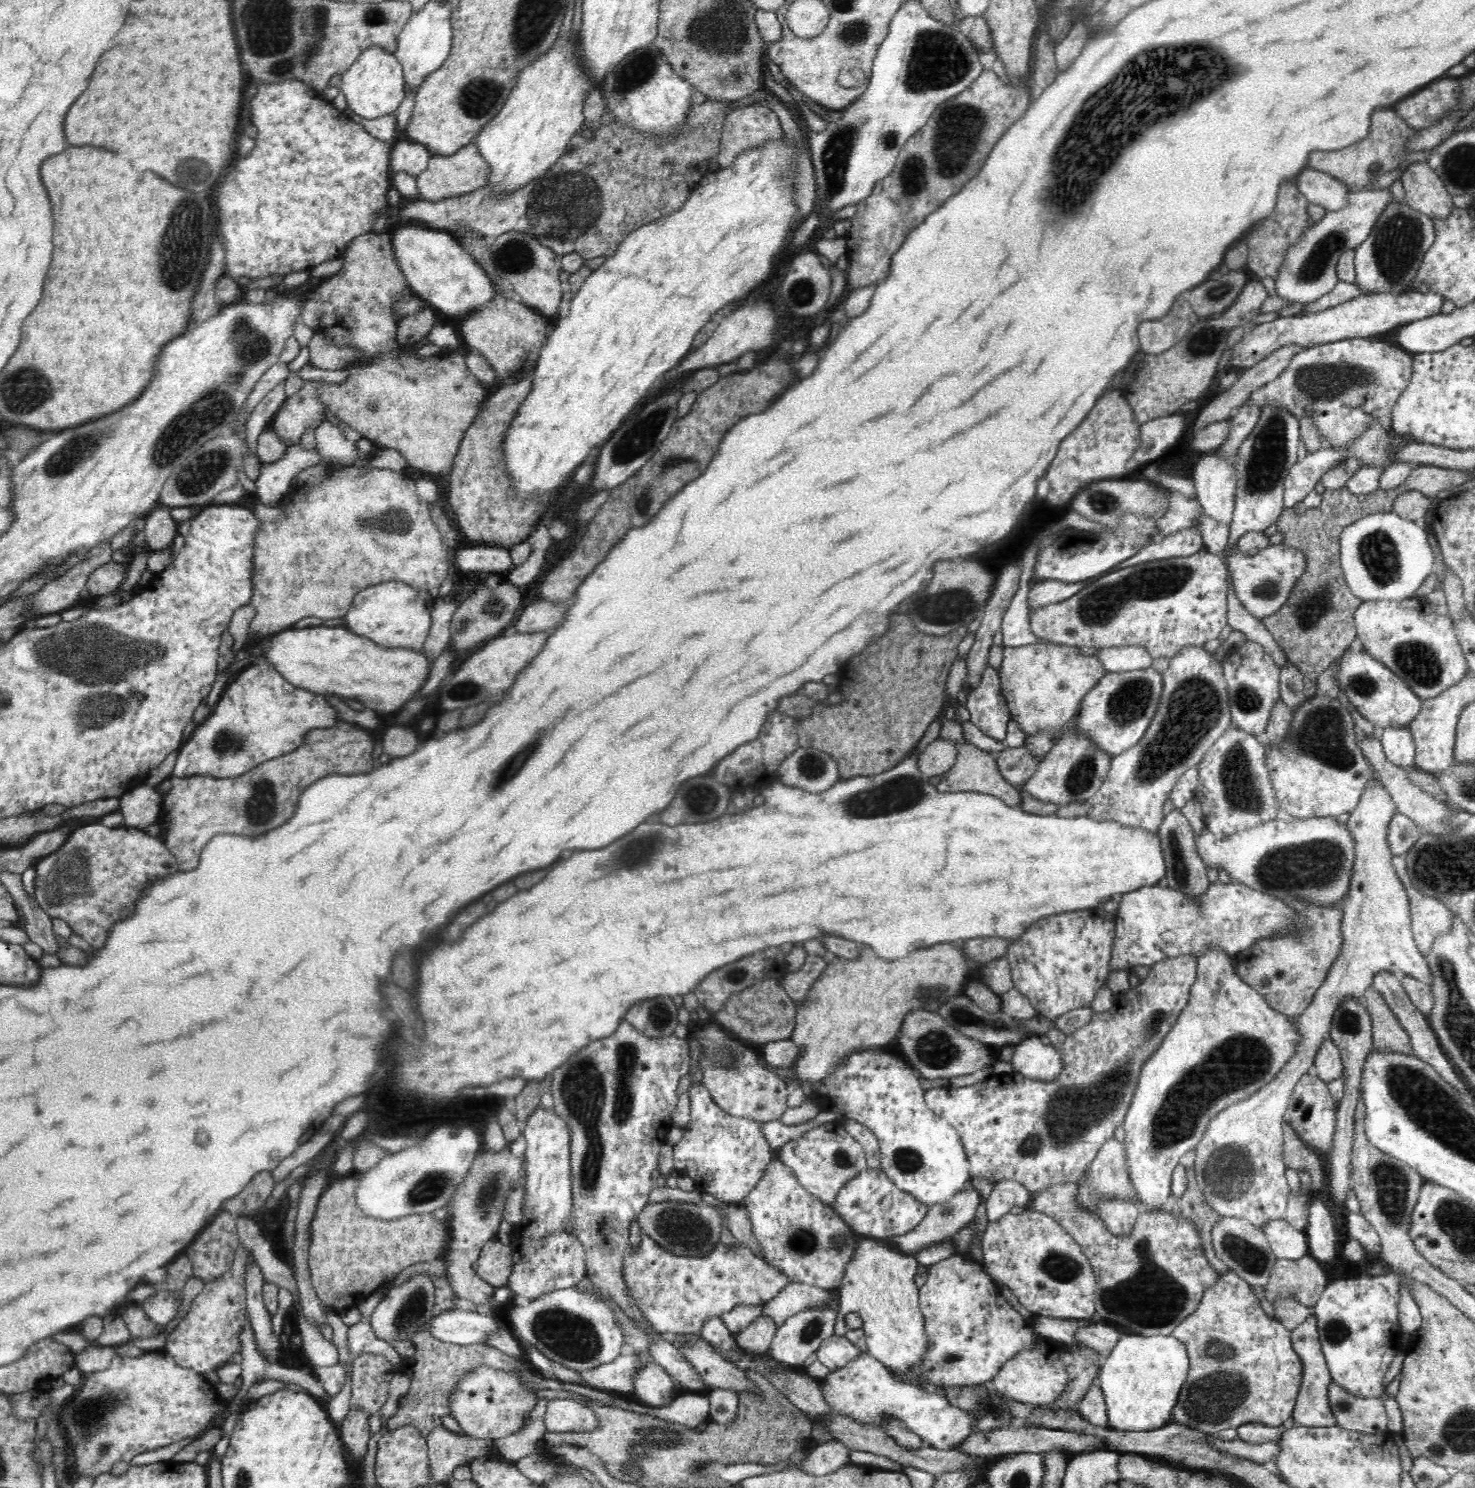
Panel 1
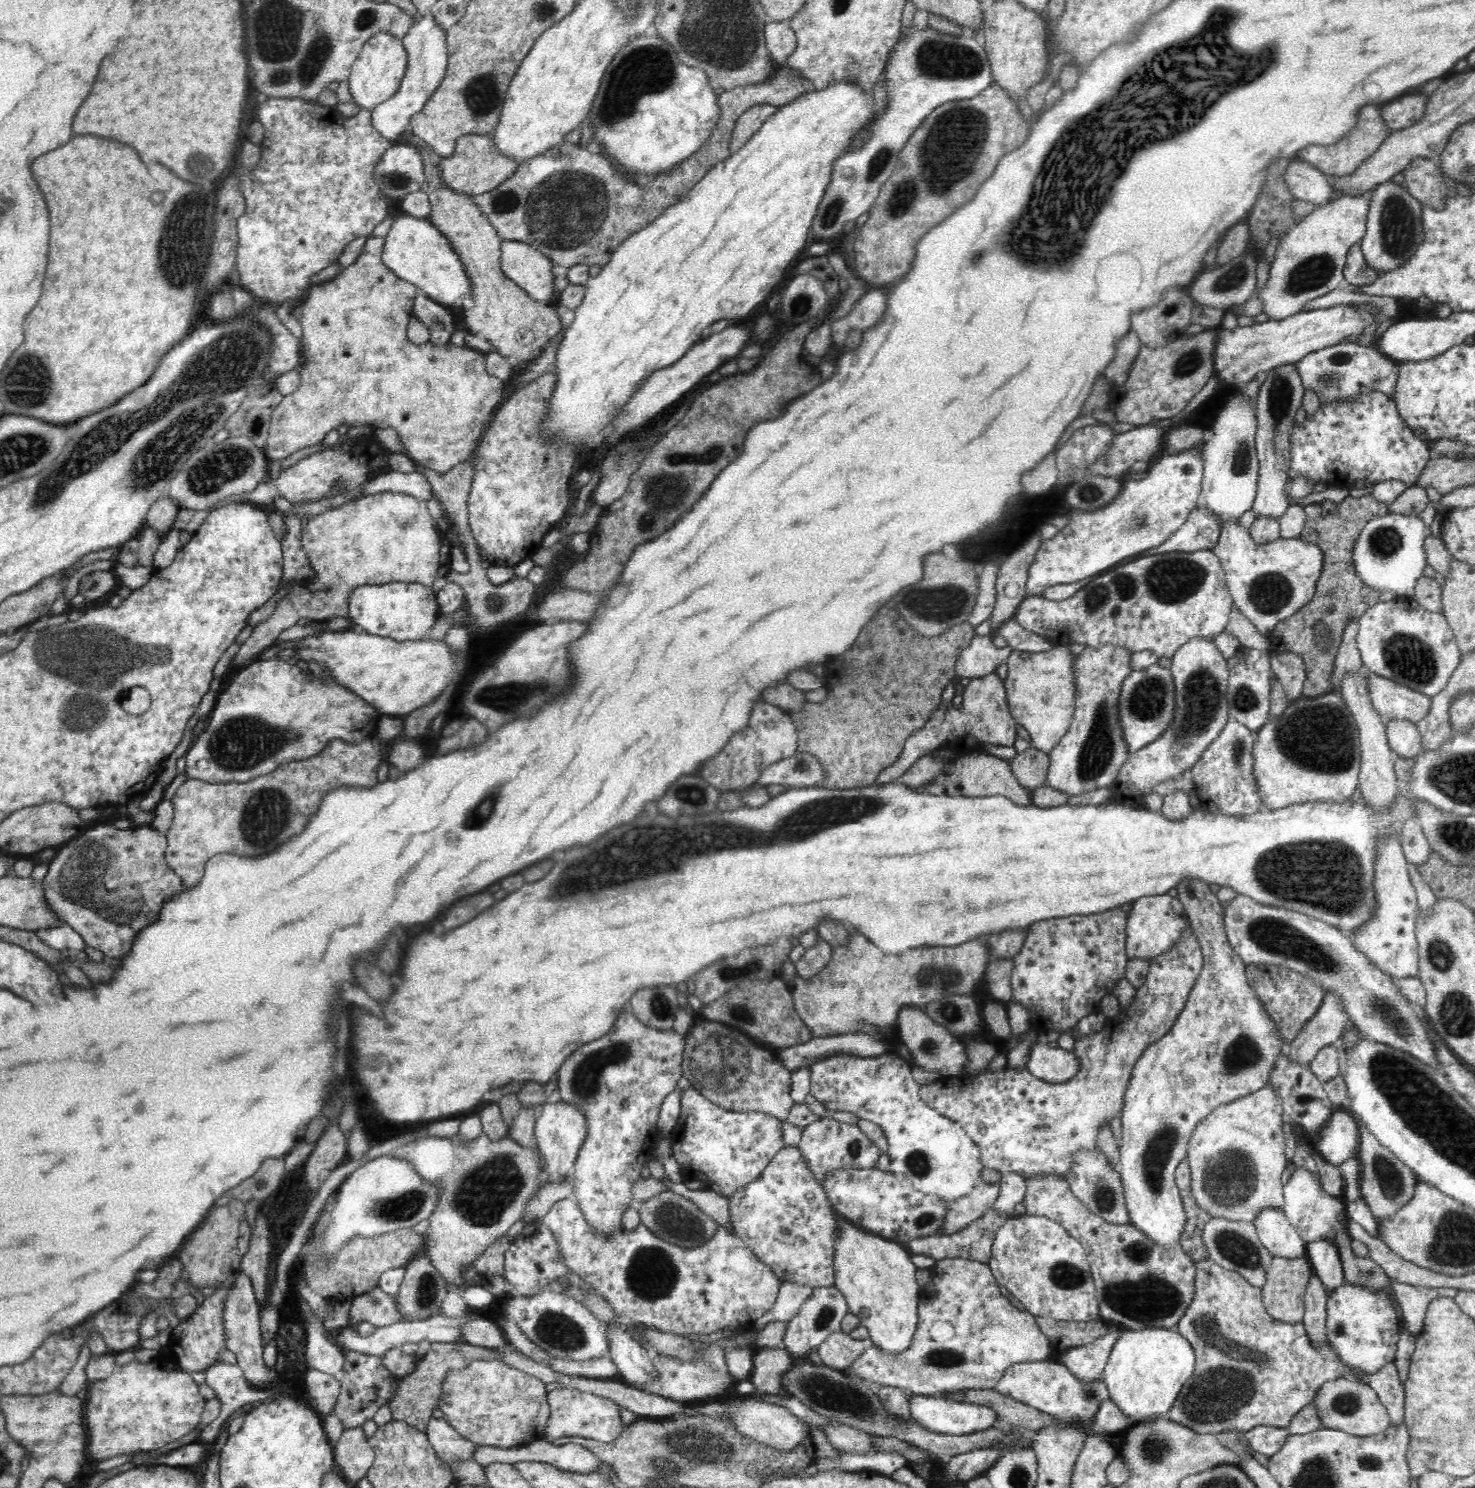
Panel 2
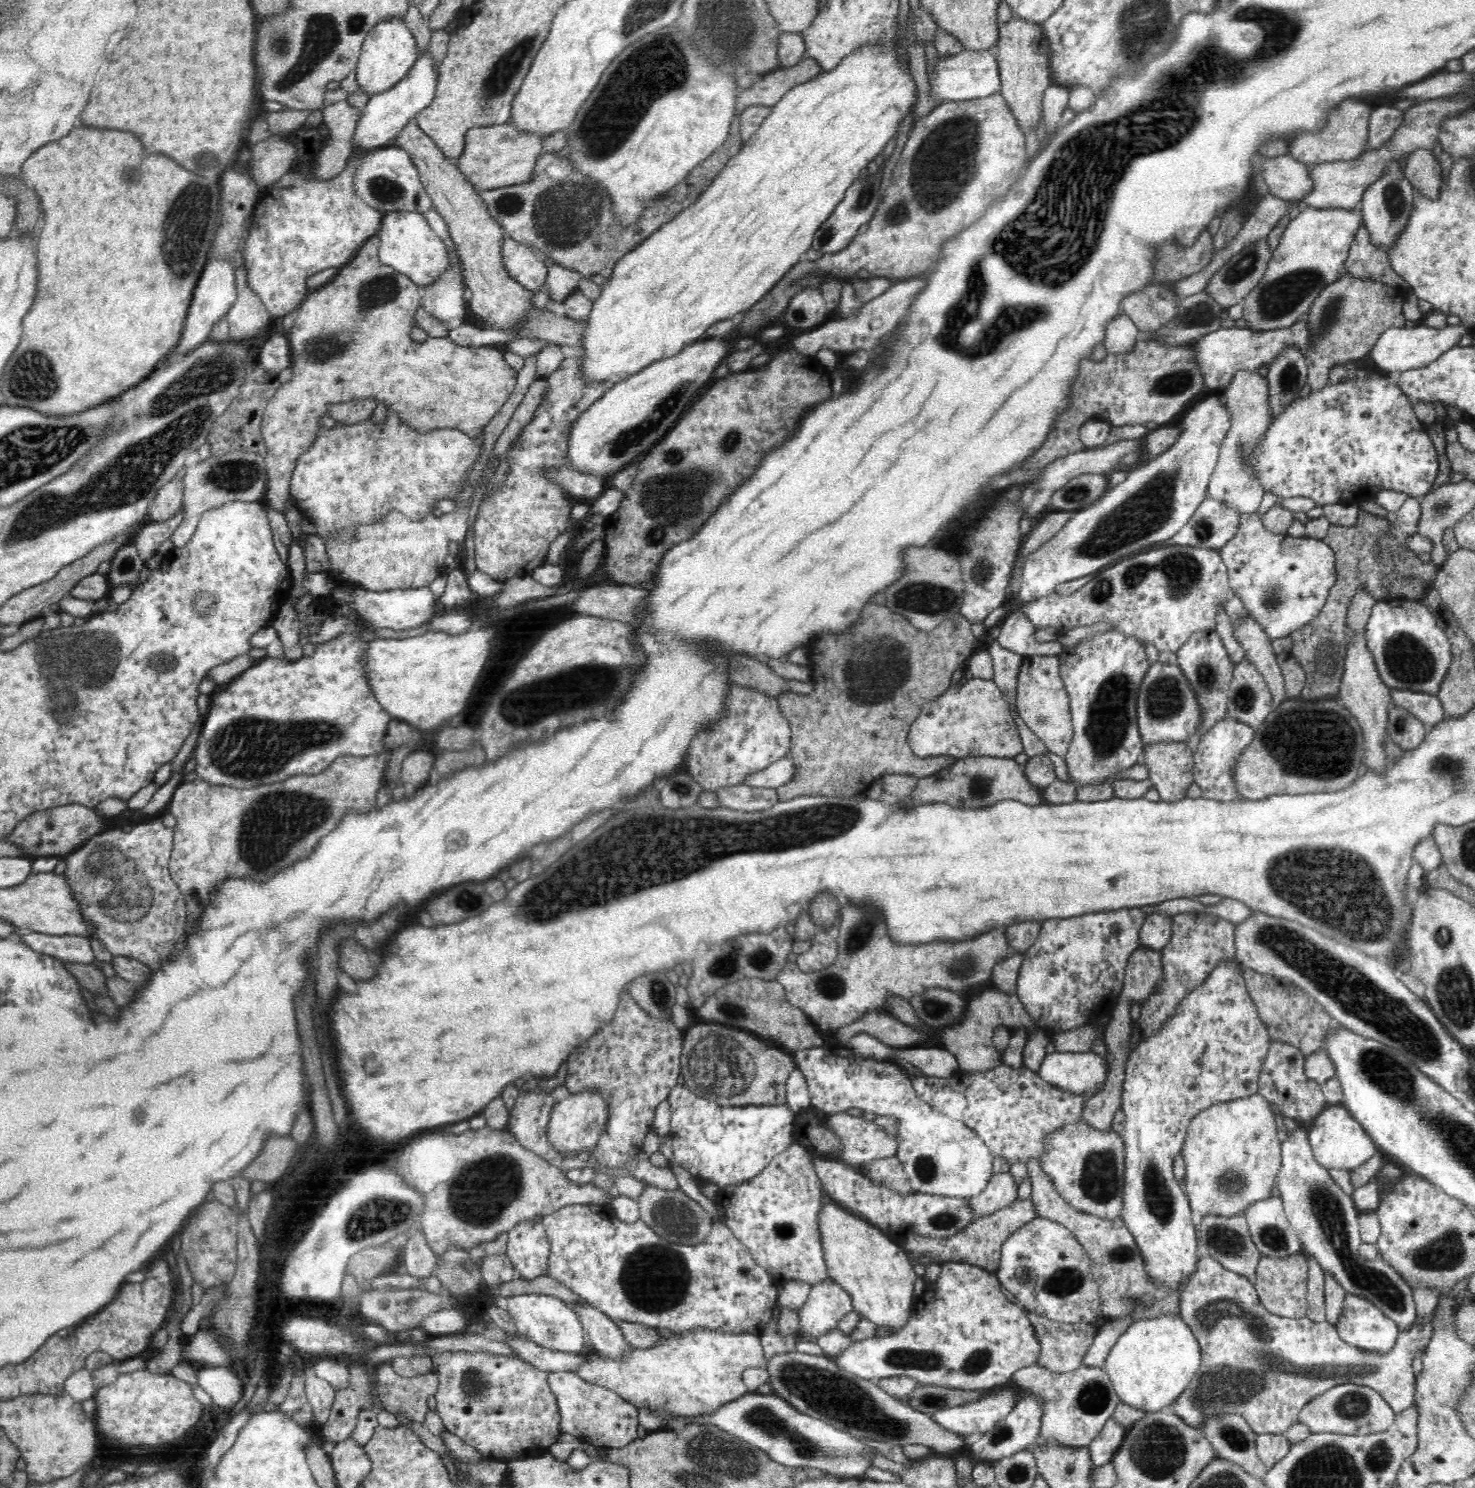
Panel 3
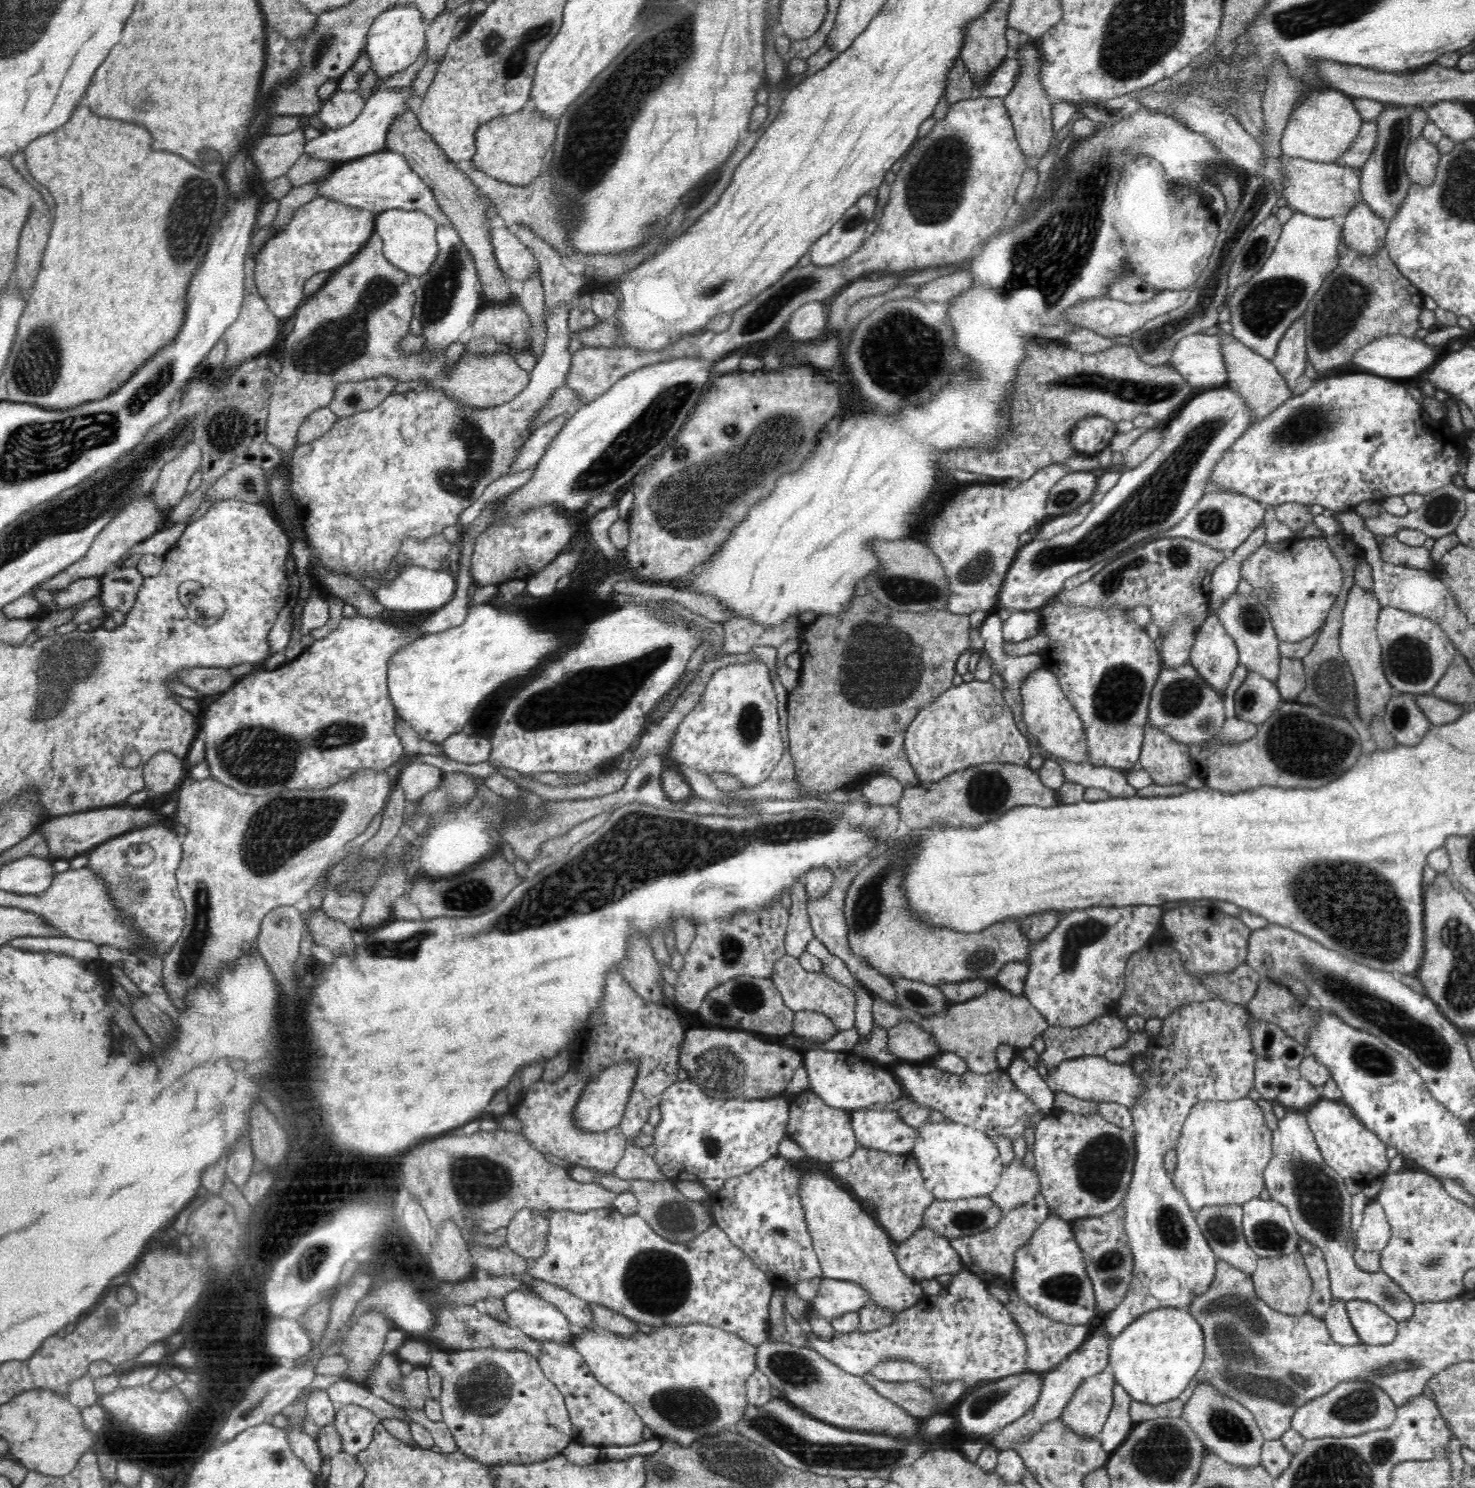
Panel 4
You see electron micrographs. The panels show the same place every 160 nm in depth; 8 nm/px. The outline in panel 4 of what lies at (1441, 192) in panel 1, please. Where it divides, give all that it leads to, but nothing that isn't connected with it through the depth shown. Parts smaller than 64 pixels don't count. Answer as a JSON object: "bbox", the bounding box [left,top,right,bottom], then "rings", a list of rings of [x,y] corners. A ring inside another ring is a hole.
{"bbox":[1405,136,1440,186],"rings":[[[1423,136],[1410,141],[1405,154],[1405,169],[1411,182],[1430,186],[1436,178],[1440,157],[1438,147]]]}

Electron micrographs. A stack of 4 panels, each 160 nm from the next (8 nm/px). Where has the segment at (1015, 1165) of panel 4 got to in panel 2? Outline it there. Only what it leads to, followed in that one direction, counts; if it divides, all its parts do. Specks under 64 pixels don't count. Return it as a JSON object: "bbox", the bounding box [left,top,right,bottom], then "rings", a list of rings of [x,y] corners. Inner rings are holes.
{"bbox":[937,1180,1000,1234],"rings":[[[979,1180],[968,1194],[953,1200],[947,1206],[945,1221],[937,1234],[958,1232],[986,1214],[995,1205],[1000,1194],[999,1188],[998,1182],[986,1183]]]}

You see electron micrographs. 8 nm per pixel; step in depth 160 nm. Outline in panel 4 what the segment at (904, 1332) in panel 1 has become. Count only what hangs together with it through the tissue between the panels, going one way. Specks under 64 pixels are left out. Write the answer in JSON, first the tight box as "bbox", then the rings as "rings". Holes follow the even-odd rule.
{"bbox":[798,1170,925,1313],"rings":[[[818,1170],[800,1172],[800,1176],[798,1193],[823,1277],[857,1282],[869,1294],[868,1304],[896,1313],[916,1305],[925,1297],[920,1284],[906,1277],[898,1265],[890,1235],[860,1207],[853,1193]]]}

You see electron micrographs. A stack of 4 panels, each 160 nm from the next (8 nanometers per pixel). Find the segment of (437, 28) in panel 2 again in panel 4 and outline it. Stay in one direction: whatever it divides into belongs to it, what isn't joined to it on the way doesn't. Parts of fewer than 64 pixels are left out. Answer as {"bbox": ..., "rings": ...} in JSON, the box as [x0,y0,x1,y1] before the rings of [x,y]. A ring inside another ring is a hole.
{"bbox":[304,87,412,164],"rings":[[[410,87],[403,89],[378,89],[373,91],[371,97],[365,100],[364,108],[354,119],[352,124],[342,126],[338,130],[329,130],[317,138],[305,142],[304,156],[318,158],[330,162],[344,164],[350,160],[363,157],[378,151],[385,150],[388,130],[394,122],[394,118],[408,110],[408,102],[412,100]]]}

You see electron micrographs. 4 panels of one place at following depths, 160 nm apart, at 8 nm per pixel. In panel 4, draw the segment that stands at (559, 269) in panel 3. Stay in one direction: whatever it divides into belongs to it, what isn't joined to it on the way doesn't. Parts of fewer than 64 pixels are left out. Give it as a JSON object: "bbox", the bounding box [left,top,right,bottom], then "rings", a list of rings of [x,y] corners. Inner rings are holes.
{"bbox":[289,224,589,585],"rings":[[[522,224],[513,227],[513,231],[516,236],[532,251],[538,261],[540,267],[541,283],[544,289],[544,304],[545,310],[545,325],[546,325],[546,338],[544,350],[540,360],[537,361],[533,370],[529,373],[530,380],[526,385],[526,388],[516,395],[510,402],[506,402],[501,406],[486,408],[486,409],[470,409],[458,401],[450,401],[446,399],[446,395],[442,391],[436,391],[436,389],[430,389],[429,387],[424,390],[412,390],[411,392],[404,392],[403,394],[390,394],[378,407],[373,410],[364,412],[357,412],[353,416],[338,419],[326,434],[323,434],[316,440],[311,440],[306,444],[297,445],[295,452],[289,462],[291,471],[291,491],[293,492],[293,498],[295,499],[295,506],[297,508],[296,518],[298,522],[303,526],[306,532],[306,538],[308,538],[308,547],[310,550],[310,570],[313,570],[313,564],[316,561],[320,561],[320,565],[324,565],[328,569],[328,573],[340,573],[340,575],[348,575],[354,577],[356,580],[360,580],[364,583],[371,585],[372,580],[377,580],[378,577],[384,576],[389,569],[390,563],[394,557],[401,554],[401,542],[405,541],[406,537],[412,537],[418,539],[418,541],[425,541],[428,537],[434,537],[435,534],[442,533],[443,529],[449,526],[455,526],[461,528],[460,522],[457,522],[459,514],[474,501],[478,500],[478,497],[482,494],[482,491],[494,480],[500,478],[500,476],[507,475],[510,463],[514,462],[515,458],[520,452],[520,448],[524,446],[524,443],[528,440],[529,436],[536,429],[534,427],[534,420],[538,416],[537,412],[542,410],[548,402],[550,402],[550,395],[552,395],[556,389],[560,386],[565,386],[565,378],[569,373],[571,365],[571,354],[568,351],[568,345],[571,341],[572,331],[569,329],[568,319],[570,304],[578,297],[578,290],[582,290],[589,280],[583,275],[574,275],[560,261],[560,255],[552,249],[549,243],[542,240],[537,234]]]}

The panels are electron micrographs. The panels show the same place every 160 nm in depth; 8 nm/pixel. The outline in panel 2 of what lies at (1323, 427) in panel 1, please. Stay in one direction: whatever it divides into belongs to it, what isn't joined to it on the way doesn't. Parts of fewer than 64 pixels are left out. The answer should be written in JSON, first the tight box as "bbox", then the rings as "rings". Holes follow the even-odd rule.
{"bbox":[1295,341,1398,405],"rings":[[[1348,341],[1307,354],[1295,363],[1302,389],[1316,393],[1320,404],[1324,405],[1354,401],[1358,395],[1368,392],[1382,392],[1388,399],[1394,398],[1398,366],[1398,362],[1386,357],[1374,346],[1360,346]]]}

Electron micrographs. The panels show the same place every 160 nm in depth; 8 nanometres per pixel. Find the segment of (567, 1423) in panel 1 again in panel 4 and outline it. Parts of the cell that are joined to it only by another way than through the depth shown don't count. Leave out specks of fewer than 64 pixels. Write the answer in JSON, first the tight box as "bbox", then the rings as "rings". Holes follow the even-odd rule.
{"bbox":[538,1341,645,1447],"rings":[[[541,1341],[540,1348],[542,1355],[538,1356],[539,1366],[565,1398],[569,1418],[574,1427],[574,1443],[598,1447],[630,1446],[643,1440],[645,1423],[638,1417],[634,1407],[598,1382],[572,1344]]]}

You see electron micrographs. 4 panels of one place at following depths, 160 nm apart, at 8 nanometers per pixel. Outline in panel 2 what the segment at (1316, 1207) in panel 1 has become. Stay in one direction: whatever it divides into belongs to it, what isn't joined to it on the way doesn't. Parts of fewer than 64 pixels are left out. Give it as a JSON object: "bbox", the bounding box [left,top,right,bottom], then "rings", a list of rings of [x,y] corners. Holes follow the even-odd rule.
{"bbox":[1306,1241,1346,1294],"rings":[[[1312,1241],[1307,1243],[1306,1257],[1315,1275],[1322,1280],[1330,1294],[1334,1289],[1346,1283],[1338,1245],[1330,1241]]]}

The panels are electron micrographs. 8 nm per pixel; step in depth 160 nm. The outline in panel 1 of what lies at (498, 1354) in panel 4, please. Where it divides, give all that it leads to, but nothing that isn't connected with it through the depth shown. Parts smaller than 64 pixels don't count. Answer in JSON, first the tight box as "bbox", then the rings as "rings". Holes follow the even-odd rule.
{"bbox":[450,1365,538,1440],"rings":[[[481,1365],[462,1378],[450,1398],[450,1409],[464,1434],[494,1440],[522,1431],[530,1424],[530,1412],[538,1402],[536,1397],[536,1392],[526,1389],[514,1374]]]}

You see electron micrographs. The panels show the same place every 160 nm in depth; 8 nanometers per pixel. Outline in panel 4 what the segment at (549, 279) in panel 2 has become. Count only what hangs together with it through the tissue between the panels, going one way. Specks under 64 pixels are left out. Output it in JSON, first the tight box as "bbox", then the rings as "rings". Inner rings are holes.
{"bbox":[490,223,541,282],"rings":[[[496,223],[490,230],[494,257],[505,277],[520,282],[541,272],[532,252],[515,234],[513,229]]]}

